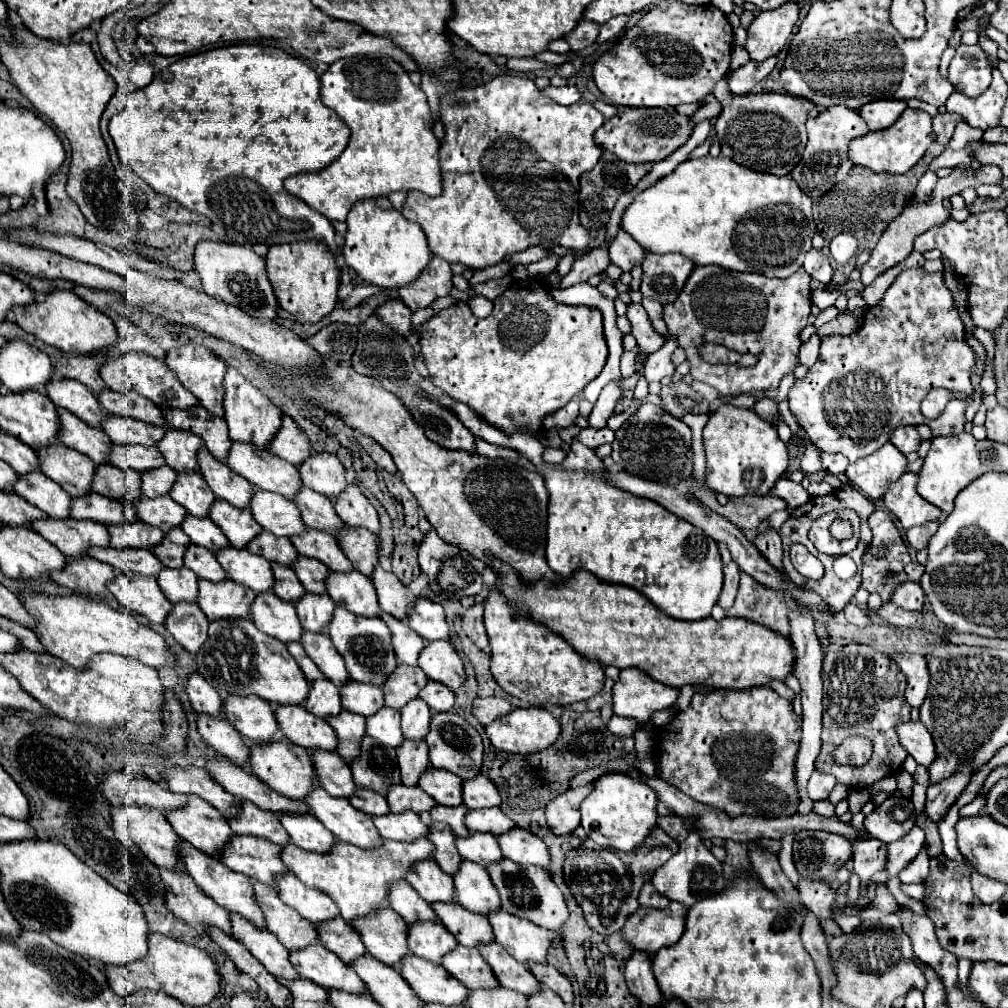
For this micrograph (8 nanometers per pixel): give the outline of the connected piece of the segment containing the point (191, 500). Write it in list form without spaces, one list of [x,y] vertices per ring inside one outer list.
[[[200,470],[178,472],[178,478],[176,478],[172,490],[168,492],[168,496],[172,500],[176,500],[180,506],[184,506],[186,512],[190,512],[192,516],[198,516],[198,518],[204,518],[208,514],[212,502],[216,500],[212,490],[208,490],[208,484],[204,482]]]

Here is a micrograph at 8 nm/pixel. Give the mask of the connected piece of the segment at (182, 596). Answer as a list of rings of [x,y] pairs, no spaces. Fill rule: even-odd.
[[[182,566],[182,568],[162,568],[156,576],[158,586],[164,590],[170,602],[180,600],[194,600],[198,594],[198,578],[196,574]]]

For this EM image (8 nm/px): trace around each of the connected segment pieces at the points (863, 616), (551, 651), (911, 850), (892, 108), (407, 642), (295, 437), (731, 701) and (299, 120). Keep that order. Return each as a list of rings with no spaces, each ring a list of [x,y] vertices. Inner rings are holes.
[[[850,602],[850,604],[846,606],[844,616],[846,616],[846,620],[848,620],[850,624],[854,624],[854,626],[858,626],[858,628],[866,628],[866,626],[872,624],[870,616],[868,616],[864,610],[860,610],[856,602]]]
[[[490,588],[490,594],[484,598],[484,626],[490,640],[492,674],[508,694],[532,706],[568,706],[578,700],[588,700],[602,690],[604,668],[600,662],[576,654],[560,634],[552,632],[542,622],[524,618],[496,588]]]
[[[920,826],[910,830],[904,838],[888,844],[888,860],[886,860],[888,878],[898,876],[916,858],[920,848],[924,848],[924,844],[926,844],[924,830]]]
[[[874,100],[860,108],[860,116],[866,120],[870,130],[884,130],[892,126],[906,110],[906,102],[896,100]]]
[[[380,612],[380,618],[384,620],[384,624],[390,628],[390,634],[392,634],[392,646],[394,646],[394,652],[396,652],[396,660],[398,662],[404,662],[404,664],[410,664],[410,666],[416,666],[416,658],[420,654],[420,650],[424,648],[424,638],[420,638],[410,626],[408,622],[404,620],[398,620],[394,618],[392,614],[386,614],[386,612]]]
[[[282,414],[282,426],[276,432],[276,436],[272,438],[270,450],[276,456],[292,462],[294,466],[304,462],[304,458],[308,458],[312,454],[310,442],[308,442],[304,430],[286,414]]]
[[[762,686],[760,690],[714,690],[708,694],[694,694],[692,702],[686,710],[676,712],[672,722],[658,728],[656,730],[656,742],[658,748],[664,752],[656,752],[656,772],[660,778],[664,778],[666,782],[670,782],[672,786],[676,786],[678,790],[682,790],[684,794],[688,794],[690,798],[694,798],[700,804],[718,808],[722,812],[726,812],[730,818],[742,816],[742,814],[750,814],[750,816],[766,816],[766,818],[780,818],[780,816],[792,816],[796,814],[796,804],[798,804],[798,794],[796,794],[796,786],[794,786],[794,762],[796,762],[796,754],[798,754],[798,744],[802,738],[802,730],[800,730],[800,720],[792,710],[792,702],[778,696],[772,688]]]
[[[234,44],[234,46],[224,46],[224,48],[214,48],[200,54],[184,56],[174,64],[166,66],[164,70],[160,70],[158,76],[154,76],[154,80],[148,86],[132,92],[126,100],[126,106],[110,118],[108,130],[110,130],[110,136],[114,138],[122,164],[126,168],[134,170],[142,180],[146,180],[152,186],[152,190],[176,200],[188,210],[196,210],[204,214],[212,222],[224,224],[224,230],[232,238],[232,242],[238,242],[238,244],[260,242],[260,244],[272,246],[272,244],[286,244],[296,240],[318,240],[318,242],[326,242],[328,250],[336,254],[338,246],[334,242],[334,228],[328,222],[328,218],[324,218],[324,214],[312,210],[310,206],[304,206],[304,202],[300,202],[298,198],[288,196],[284,190],[284,180],[292,174],[315,172],[332,164],[344,152],[350,138],[350,128],[338,114],[332,112],[332,108],[320,102],[320,76],[304,60],[286,54],[282,48],[262,46],[262,44]]]

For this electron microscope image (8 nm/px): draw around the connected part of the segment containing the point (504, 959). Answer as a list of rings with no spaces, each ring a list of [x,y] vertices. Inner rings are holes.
[[[496,942],[480,944],[478,946],[482,958],[492,966],[492,972],[500,986],[516,990],[520,994],[532,994],[540,988],[536,978],[532,978],[532,972],[528,970],[528,964],[516,962],[504,948],[496,946]]]

